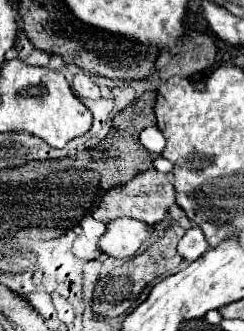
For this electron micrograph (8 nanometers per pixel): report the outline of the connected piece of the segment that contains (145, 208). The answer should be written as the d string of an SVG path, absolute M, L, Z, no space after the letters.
M146 169L144 173L138 173L134 179L126 181L124 185L116 185L116 187L108 189L104 193L104 197L96 203L92 217L102 223L108 223L110 219L118 219L118 217L132 217L132 219L144 221L148 225L154 225L166 217L168 207L174 205L174 197L176 197L176 193L174 193L174 185L172 185L170 177L156 169Z

